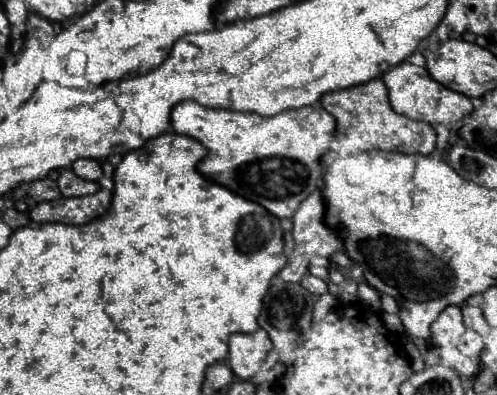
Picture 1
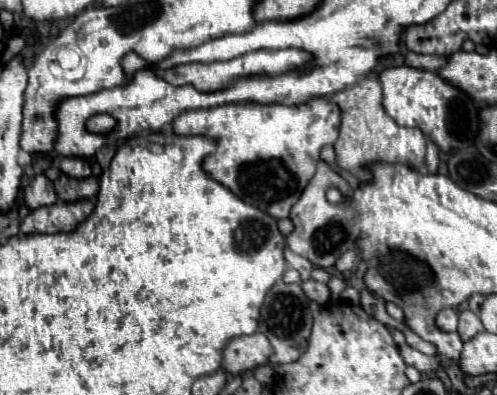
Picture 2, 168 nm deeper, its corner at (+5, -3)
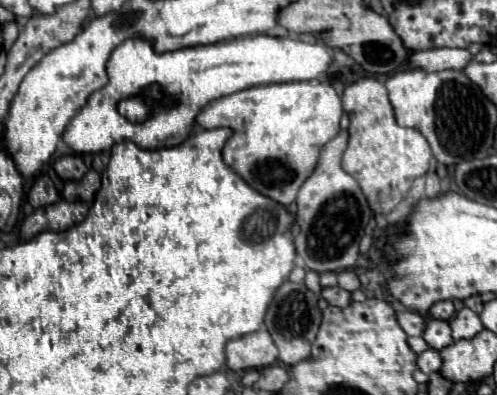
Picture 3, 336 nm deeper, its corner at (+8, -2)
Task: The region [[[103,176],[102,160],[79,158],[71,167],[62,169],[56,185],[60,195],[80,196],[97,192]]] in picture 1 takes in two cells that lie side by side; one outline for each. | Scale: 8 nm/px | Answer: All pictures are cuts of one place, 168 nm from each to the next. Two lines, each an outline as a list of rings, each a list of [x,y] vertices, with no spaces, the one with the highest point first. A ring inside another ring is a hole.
[[[79,158],[71,166],[71,170],[80,178],[97,183],[104,176],[102,160],[95,158]]]
[[[71,167],[62,169],[56,182],[60,195],[73,197],[97,192],[99,184],[77,176]]]

